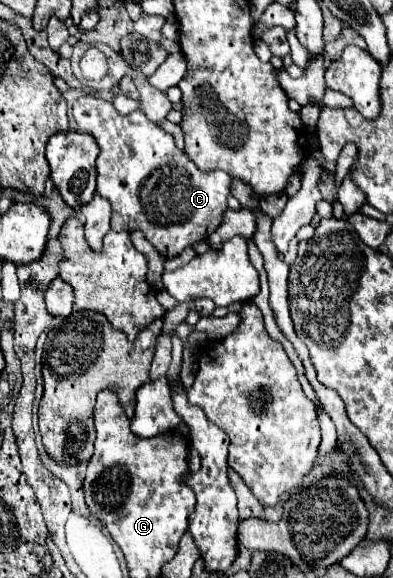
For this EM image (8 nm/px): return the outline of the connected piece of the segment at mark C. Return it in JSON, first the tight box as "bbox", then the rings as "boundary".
{"bbox":[73,96,231,258],"boundary":[[[81,96],[73,104],[79,130],[95,134],[99,142],[97,192],[111,202],[111,230],[141,230],[145,238],[167,258],[177,256],[195,242],[205,240],[223,218],[231,176],[223,170],[199,170],[161,126],[153,124],[143,110],[121,116],[111,102]]]}

